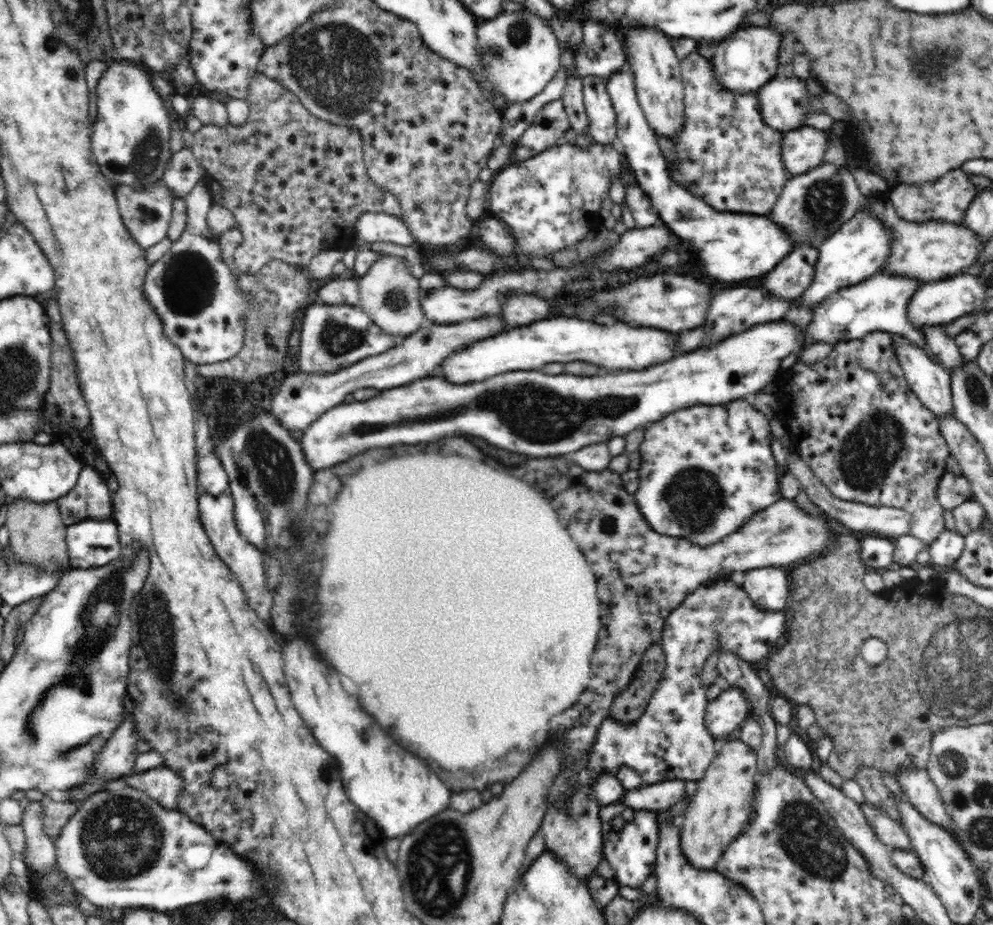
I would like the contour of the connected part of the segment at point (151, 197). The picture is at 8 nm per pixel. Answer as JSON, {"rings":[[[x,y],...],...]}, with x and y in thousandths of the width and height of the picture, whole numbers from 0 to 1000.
{"rings":[[[164,192],[155,199],[150,199],[146,204],[135,205],[129,200],[118,199],[114,202],[120,230],[133,257],[144,268],[148,269],[159,264],[168,255],[169,242],[173,236],[173,205],[165,199]]]}

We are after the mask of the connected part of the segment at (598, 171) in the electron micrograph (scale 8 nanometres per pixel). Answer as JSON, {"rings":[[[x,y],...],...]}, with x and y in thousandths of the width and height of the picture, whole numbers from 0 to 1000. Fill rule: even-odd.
{"rings":[[[565,152],[562,156],[555,158],[552,162],[548,164],[544,164],[540,169],[536,171],[517,175],[516,177],[512,178],[508,183],[501,185],[496,192],[493,195],[493,208],[491,210],[491,215],[493,215],[493,227],[494,231],[499,234],[502,237],[508,240],[509,244],[512,246],[512,251],[517,256],[519,264],[523,267],[524,276],[530,279],[554,279],[554,277],[558,277],[560,272],[566,272],[565,270],[568,267],[573,267],[579,265],[582,262],[585,262],[586,258],[592,257],[595,255],[598,244],[593,240],[593,232],[601,229],[604,231],[605,227],[605,218],[610,214],[613,213],[613,203],[614,203],[614,192],[618,189],[622,191],[627,185],[626,176],[628,175],[629,171],[627,166],[624,166],[618,161],[615,156],[604,156],[597,154],[594,158],[590,160],[585,160],[582,157],[578,157],[576,155]]]}

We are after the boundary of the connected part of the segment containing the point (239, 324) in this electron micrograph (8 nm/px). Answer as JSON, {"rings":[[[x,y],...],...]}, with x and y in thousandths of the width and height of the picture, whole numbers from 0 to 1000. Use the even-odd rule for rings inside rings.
{"rings":[[[204,192],[184,214],[188,223],[186,248],[173,263],[171,270],[150,288],[145,307],[142,309],[147,324],[163,347],[169,368],[177,373],[187,390],[193,391],[196,396],[223,392],[239,384],[247,371],[248,345],[252,337],[252,319],[238,307],[238,299],[232,293],[234,284],[228,283],[224,278],[223,265],[220,264],[218,255],[213,254],[207,239],[207,231],[216,221],[215,211],[211,210],[215,203],[216,200]]]}

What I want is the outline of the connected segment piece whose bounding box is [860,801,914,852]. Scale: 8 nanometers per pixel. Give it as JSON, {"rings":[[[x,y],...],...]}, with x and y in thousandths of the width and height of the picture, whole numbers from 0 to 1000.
{"rings":[[[873,866],[866,869],[866,875],[868,875],[868,879],[872,881],[874,890],[878,893],[878,898],[882,901],[882,905],[884,905],[888,911],[904,919],[920,921],[920,918],[916,915],[916,905],[914,905],[914,901],[910,898],[910,894],[908,894],[905,888],[896,884],[891,878],[888,878],[885,872]]]}

